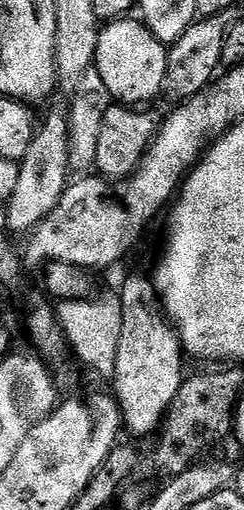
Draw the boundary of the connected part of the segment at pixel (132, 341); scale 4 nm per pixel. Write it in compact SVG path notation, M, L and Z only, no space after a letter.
M147 274L133 275L121 287L121 336L119 353L115 353L115 369L111 376L121 421L126 432L149 435L160 428L161 422L175 401L186 372L181 372L183 348L181 336L169 322L157 294L153 280Z

